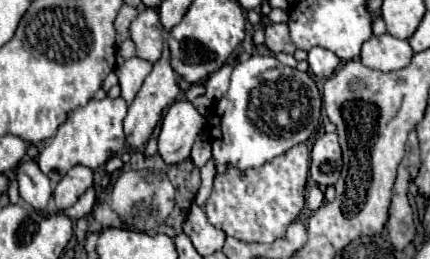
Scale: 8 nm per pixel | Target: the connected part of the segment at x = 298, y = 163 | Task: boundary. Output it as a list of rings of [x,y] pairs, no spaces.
[[[298,143],[262,167],[244,171],[226,167],[224,171],[218,171],[214,175],[212,193],[204,203],[208,221],[240,241],[274,243],[280,235],[284,235],[288,223],[298,219],[306,205],[304,187],[308,181],[308,155],[308,147]]]

